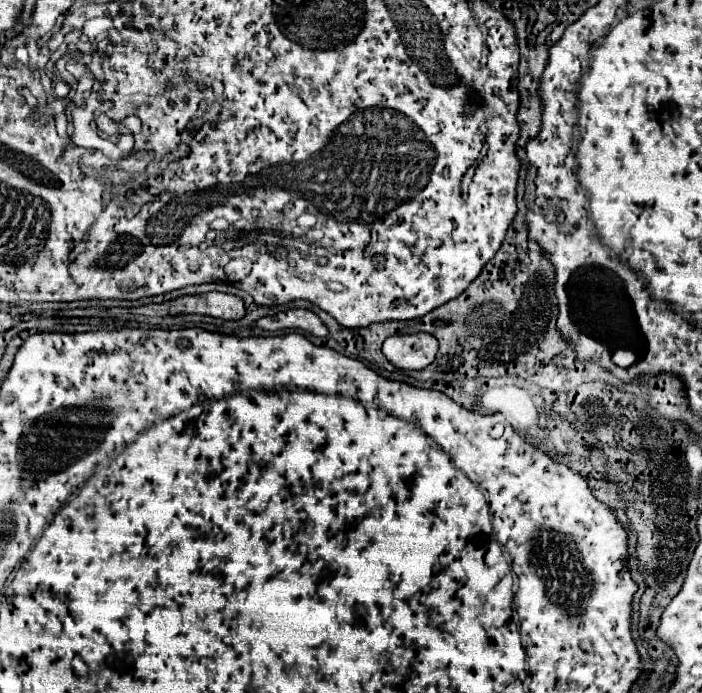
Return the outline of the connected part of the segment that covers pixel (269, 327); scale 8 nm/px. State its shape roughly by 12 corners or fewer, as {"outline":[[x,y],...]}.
{"outline":[[289,309],[257,319],[265,331],[301,329],[325,337],[327,327],[309,309]]}

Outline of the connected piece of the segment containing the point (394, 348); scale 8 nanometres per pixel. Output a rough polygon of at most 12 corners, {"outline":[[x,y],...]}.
{"outline":[[427,333],[391,335],[383,355],[401,369],[423,369],[437,355]]}

